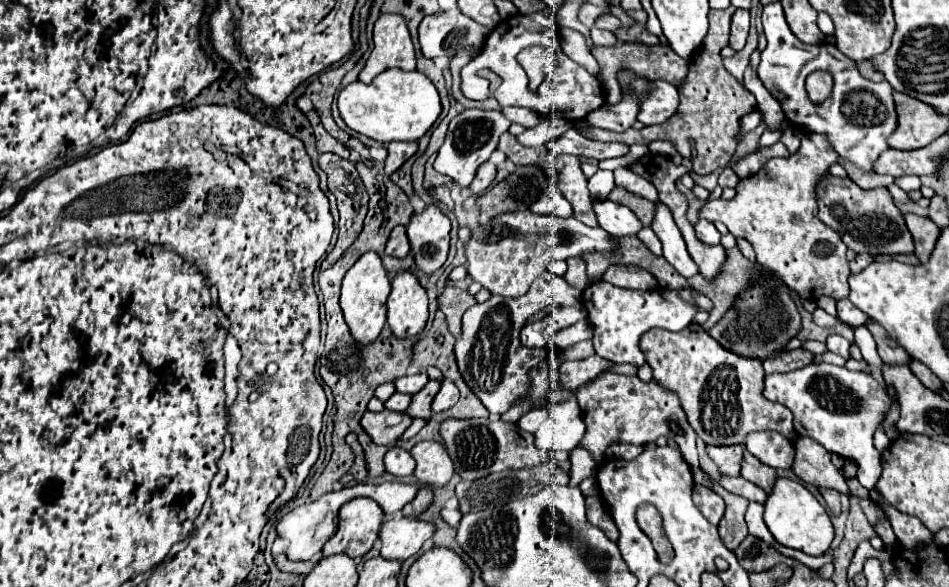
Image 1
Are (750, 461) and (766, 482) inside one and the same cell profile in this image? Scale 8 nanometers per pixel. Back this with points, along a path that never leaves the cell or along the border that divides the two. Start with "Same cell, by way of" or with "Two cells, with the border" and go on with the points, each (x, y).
Same cell, by way of (755, 472)

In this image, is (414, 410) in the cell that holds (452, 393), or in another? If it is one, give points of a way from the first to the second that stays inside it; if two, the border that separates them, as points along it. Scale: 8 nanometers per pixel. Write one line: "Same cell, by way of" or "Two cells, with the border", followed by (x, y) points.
Two cells, with the border (432, 412), (431, 405), (433, 399), (435, 398), (435, 395), (437, 395), (439, 389), (441, 388), (442, 381)

